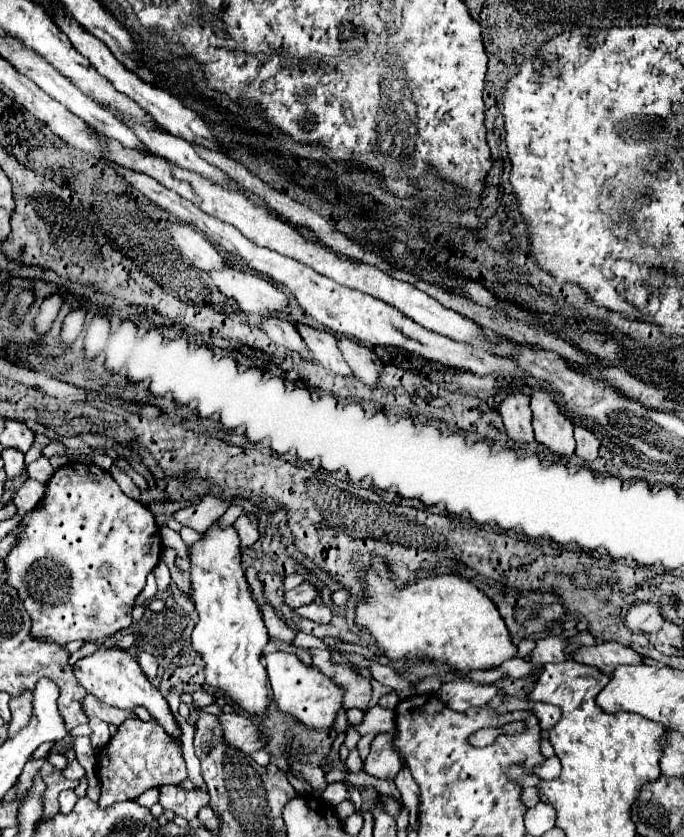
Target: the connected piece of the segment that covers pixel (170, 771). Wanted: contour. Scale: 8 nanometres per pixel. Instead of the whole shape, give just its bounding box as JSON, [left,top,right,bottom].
[97,719,187,809]

